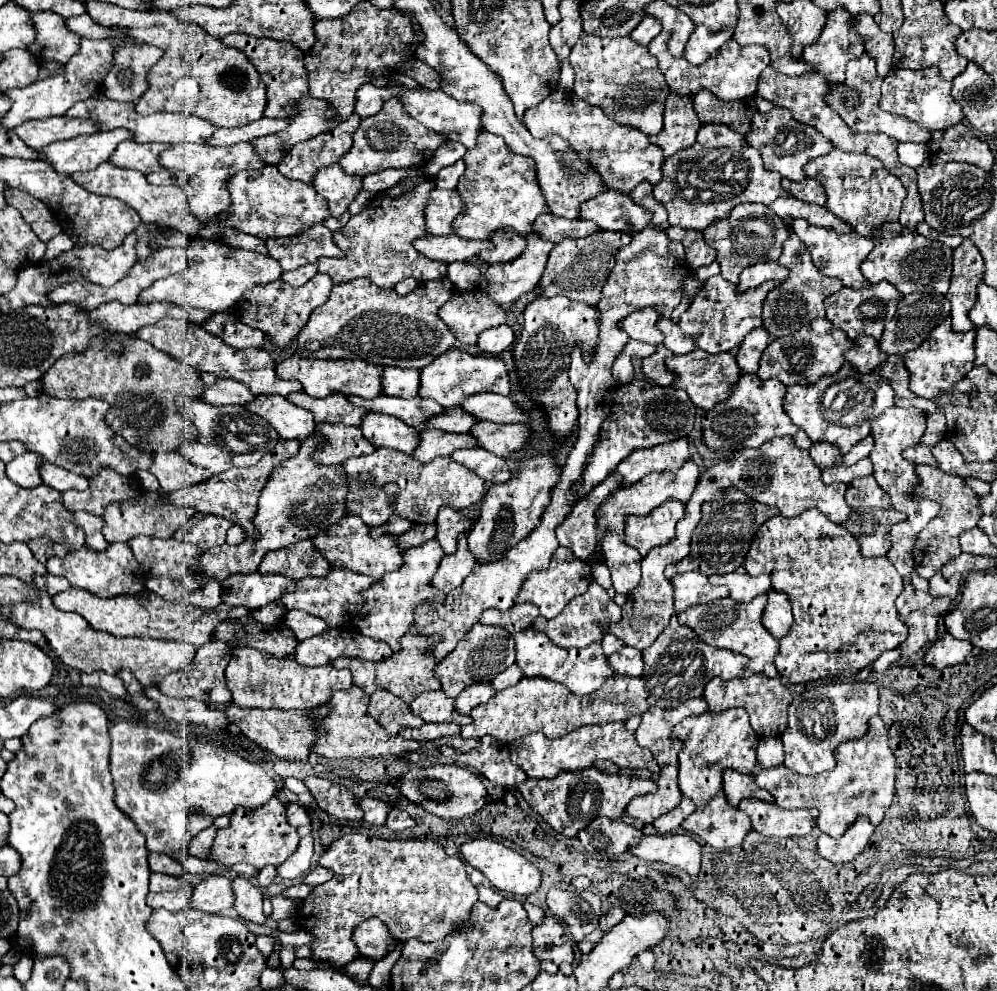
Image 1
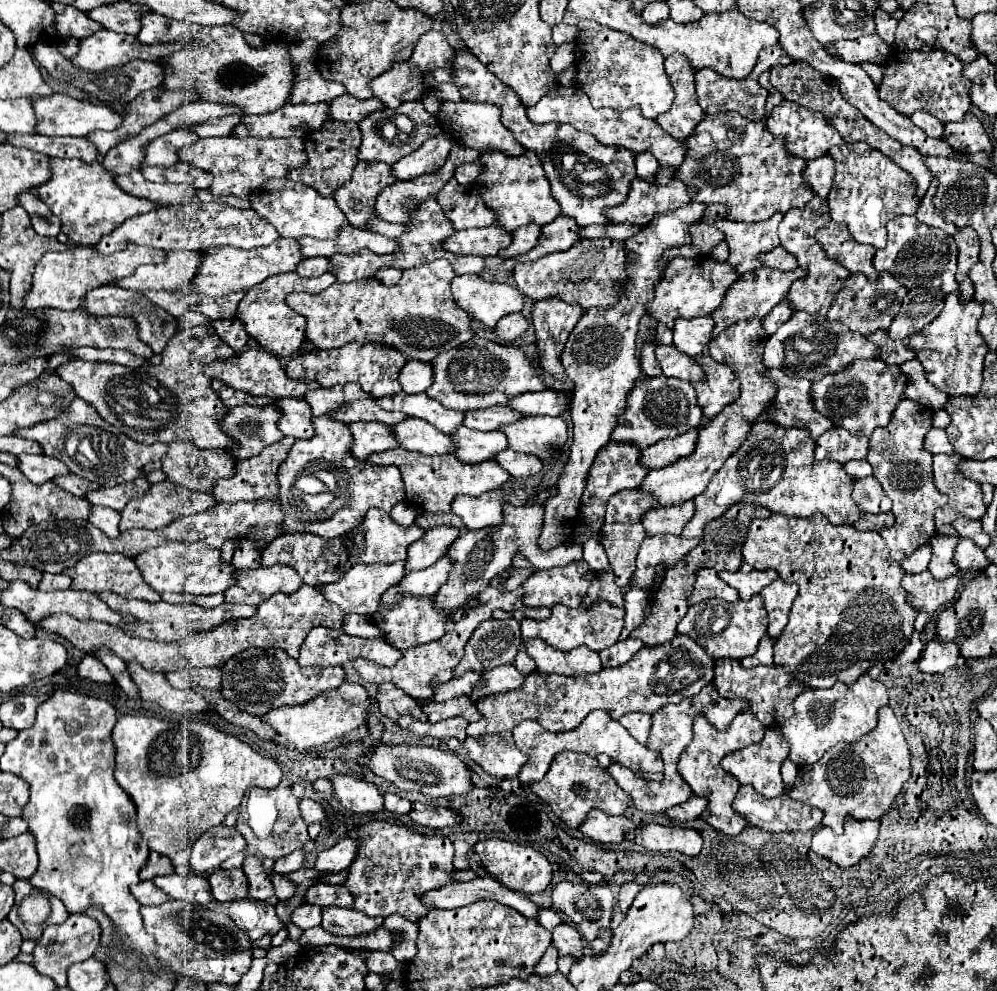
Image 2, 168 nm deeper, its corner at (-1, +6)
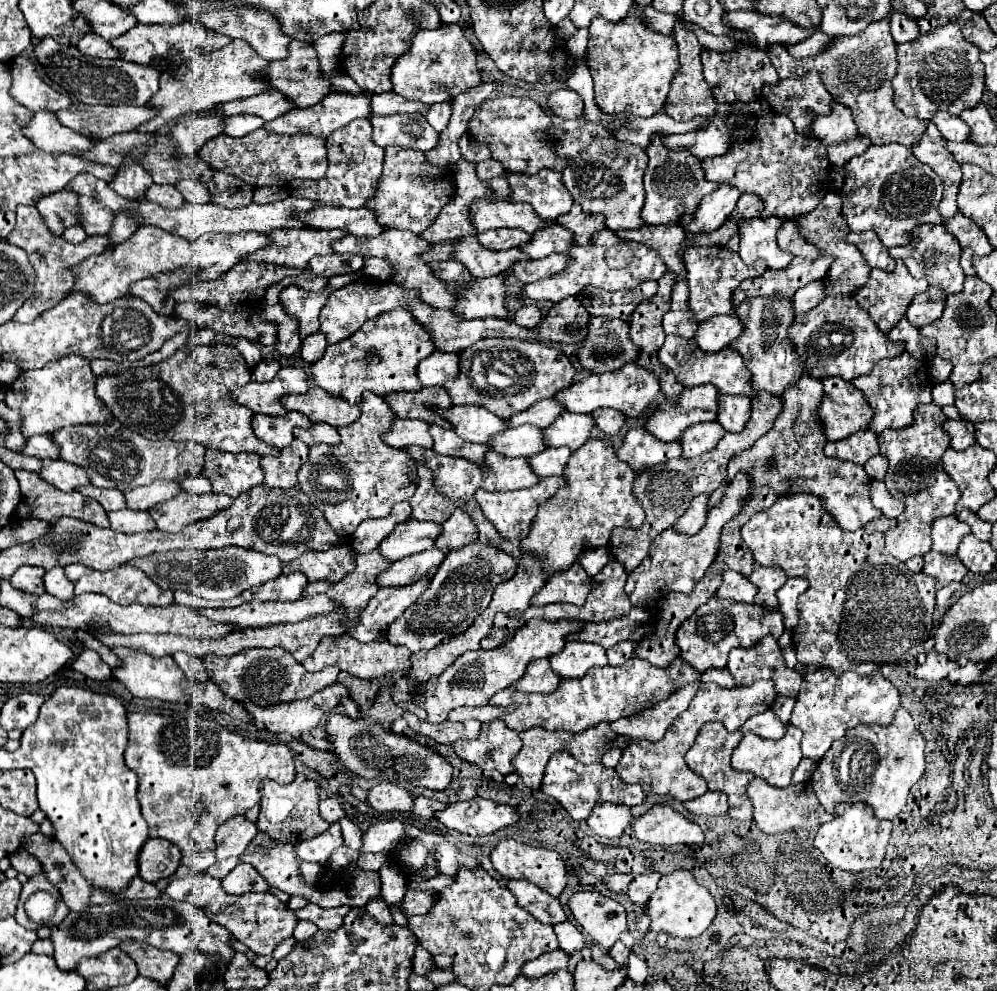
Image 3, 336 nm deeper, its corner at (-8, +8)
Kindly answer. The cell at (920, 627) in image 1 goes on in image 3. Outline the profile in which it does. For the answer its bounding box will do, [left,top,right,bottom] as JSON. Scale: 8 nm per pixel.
[922,550,968,586]

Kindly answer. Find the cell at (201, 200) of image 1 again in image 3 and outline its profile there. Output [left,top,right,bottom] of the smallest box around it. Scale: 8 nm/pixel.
[198,128,328,188]

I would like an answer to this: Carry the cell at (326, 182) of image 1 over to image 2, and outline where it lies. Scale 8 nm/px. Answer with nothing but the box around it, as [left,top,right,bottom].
[335,162,395,230]

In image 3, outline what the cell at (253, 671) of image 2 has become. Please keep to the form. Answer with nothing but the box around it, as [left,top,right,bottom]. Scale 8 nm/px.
[204,648,340,706]

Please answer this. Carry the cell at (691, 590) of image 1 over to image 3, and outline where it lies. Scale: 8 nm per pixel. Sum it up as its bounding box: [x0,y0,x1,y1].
[716,570,756,604]

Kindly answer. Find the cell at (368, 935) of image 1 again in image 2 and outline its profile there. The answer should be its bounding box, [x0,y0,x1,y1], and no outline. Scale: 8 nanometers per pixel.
[321,908,383,936]

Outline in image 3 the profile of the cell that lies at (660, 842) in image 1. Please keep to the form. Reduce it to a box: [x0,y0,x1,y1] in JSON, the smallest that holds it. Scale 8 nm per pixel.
[632,806,704,844]

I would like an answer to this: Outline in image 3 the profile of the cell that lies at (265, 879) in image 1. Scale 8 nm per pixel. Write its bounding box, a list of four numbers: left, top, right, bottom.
[296,824,344,864]

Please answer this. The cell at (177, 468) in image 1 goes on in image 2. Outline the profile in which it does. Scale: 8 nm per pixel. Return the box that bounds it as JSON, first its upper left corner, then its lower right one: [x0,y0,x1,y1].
[163,442,237,494]

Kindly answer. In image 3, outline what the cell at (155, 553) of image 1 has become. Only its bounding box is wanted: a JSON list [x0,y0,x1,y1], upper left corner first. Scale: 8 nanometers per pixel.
[130,546,282,600]

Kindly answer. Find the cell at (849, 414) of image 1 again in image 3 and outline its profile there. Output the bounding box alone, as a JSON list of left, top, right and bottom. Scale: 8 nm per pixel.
[852,352,932,434]

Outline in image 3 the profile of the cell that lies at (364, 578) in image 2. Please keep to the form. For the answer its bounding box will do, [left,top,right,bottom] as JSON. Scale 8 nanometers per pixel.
[376,550,446,588]

